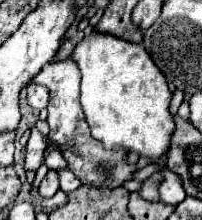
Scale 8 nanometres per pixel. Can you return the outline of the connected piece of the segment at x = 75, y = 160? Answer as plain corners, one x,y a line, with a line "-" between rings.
71,56
65,58
65,60
59,60
59,62
49,62
43,66
43,70
33,78
33,82
37,84
43,84
49,88
49,118
47,118
47,124
51,126
51,132
49,132
49,140
51,142
57,142
67,164
69,164
69,170
83,182
83,184
93,184
93,186
107,186
107,188
117,188
121,186
125,180
131,178
131,174
137,170
133,164
127,164
125,158
127,154
119,148
113,148
113,150
105,150
105,146
95,140
89,132
89,124
83,116
83,110
81,110
81,104
79,104
79,80
81,80
81,74
79,74
79,68
77,64
73,64

